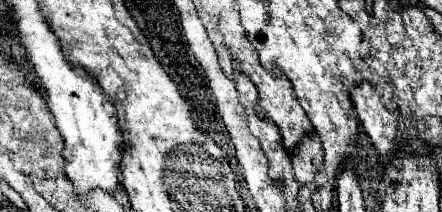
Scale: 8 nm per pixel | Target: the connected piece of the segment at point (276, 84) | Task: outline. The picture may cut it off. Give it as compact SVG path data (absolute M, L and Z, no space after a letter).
M257 69L251 81L255 83L259 93L259 107L263 117L277 125L283 137L283 145L287 149L293 149L293 145L301 141L305 131L313 127L309 123L309 117L301 109L297 97L293 95L289 81L285 81L285 77L269 73L267 69Z

